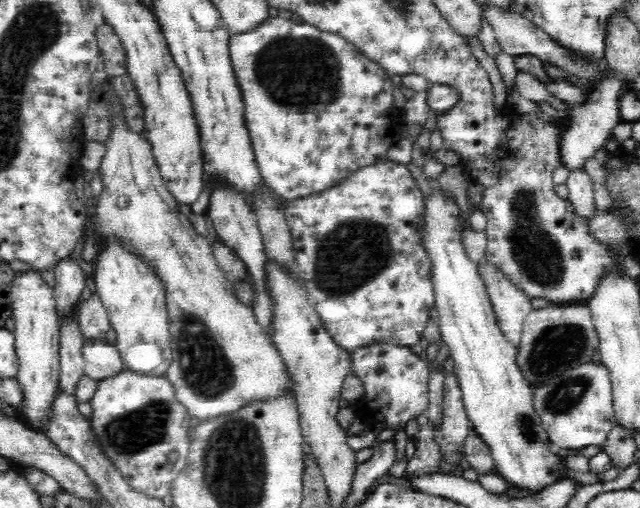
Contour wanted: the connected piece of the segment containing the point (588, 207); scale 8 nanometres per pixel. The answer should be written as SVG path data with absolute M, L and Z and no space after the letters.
M584 167L571 169L565 185L569 191L566 198L570 203L573 203L575 211L591 219L593 214L597 212L593 198L593 181Z

